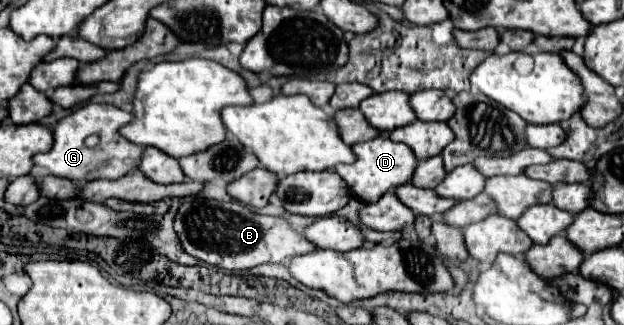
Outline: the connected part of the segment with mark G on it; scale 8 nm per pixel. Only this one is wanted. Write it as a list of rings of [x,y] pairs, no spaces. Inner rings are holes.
[[[84,104],[82,108],[58,120],[58,124],[54,126],[54,146],[46,154],[36,154],[34,164],[46,168],[52,176],[68,178],[74,182],[120,178],[128,174],[132,168],[136,168],[144,150],[142,146],[132,144],[118,134],[118,128],[130,122],[130,118],[130,112],[124,112],[110,104]],[[92,134],[98,136],[96,142],[88,142]]]

